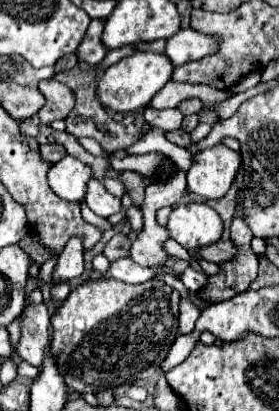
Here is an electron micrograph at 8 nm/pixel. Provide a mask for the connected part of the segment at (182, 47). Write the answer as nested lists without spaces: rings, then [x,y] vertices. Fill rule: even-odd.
[[[193,27],[175,33],[171,39],[167,39],[165,47],[167,57],[175,63],[175,67],[193,59],[203,59],[207,55],[213,55],[215,51],[219,51],[219,39],[215,39],[215,35],[199,33]]]

